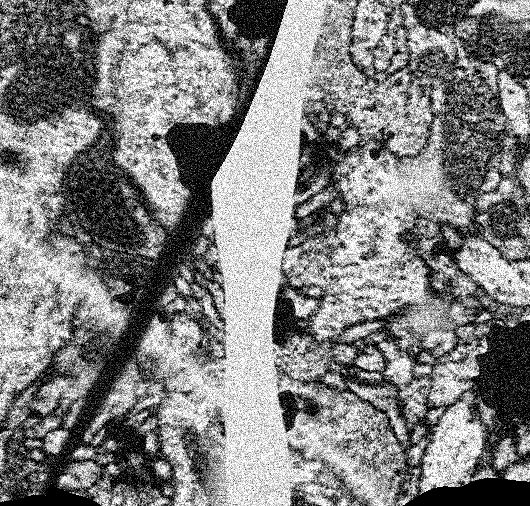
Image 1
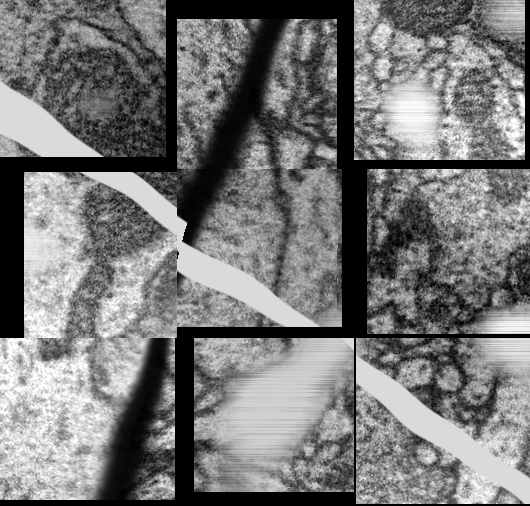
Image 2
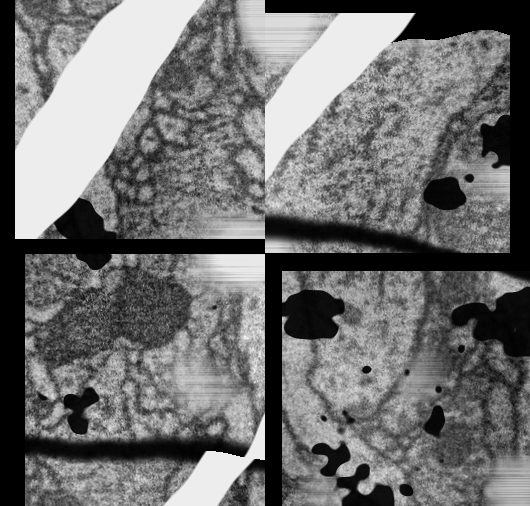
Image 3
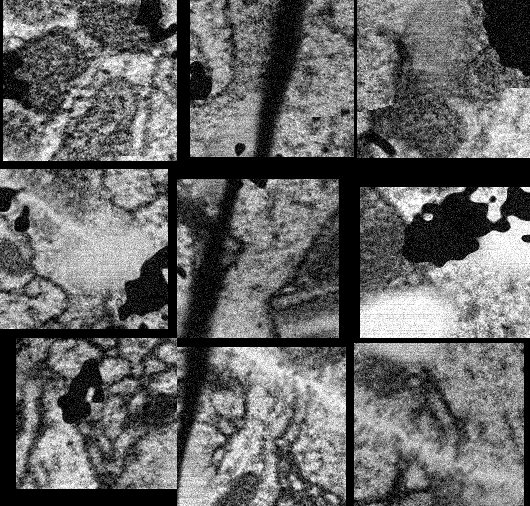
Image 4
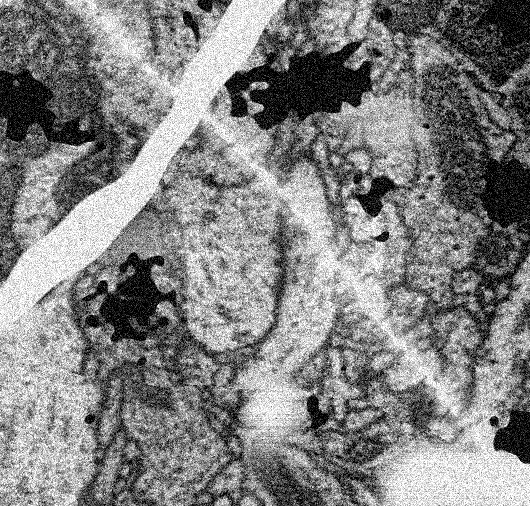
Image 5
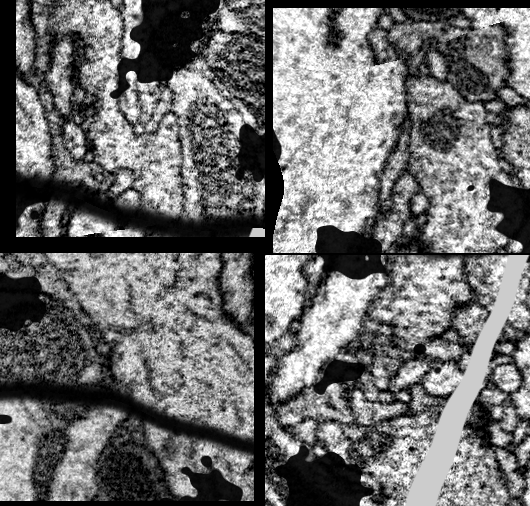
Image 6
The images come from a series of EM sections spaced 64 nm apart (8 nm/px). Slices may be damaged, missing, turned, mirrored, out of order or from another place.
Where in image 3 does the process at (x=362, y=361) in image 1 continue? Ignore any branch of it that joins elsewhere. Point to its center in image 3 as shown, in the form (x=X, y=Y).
(x=174, y=131)

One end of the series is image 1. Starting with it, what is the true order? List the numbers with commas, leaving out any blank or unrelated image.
1, 4, 6, 5, 2, 3

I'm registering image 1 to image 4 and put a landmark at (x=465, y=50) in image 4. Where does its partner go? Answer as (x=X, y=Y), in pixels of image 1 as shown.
(x=21, y=27)

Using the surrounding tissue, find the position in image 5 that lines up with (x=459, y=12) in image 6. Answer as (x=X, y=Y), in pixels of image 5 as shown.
(x=171, y=262)

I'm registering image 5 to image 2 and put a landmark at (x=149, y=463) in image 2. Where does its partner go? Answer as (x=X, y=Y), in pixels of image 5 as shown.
(x=227, y=446)

